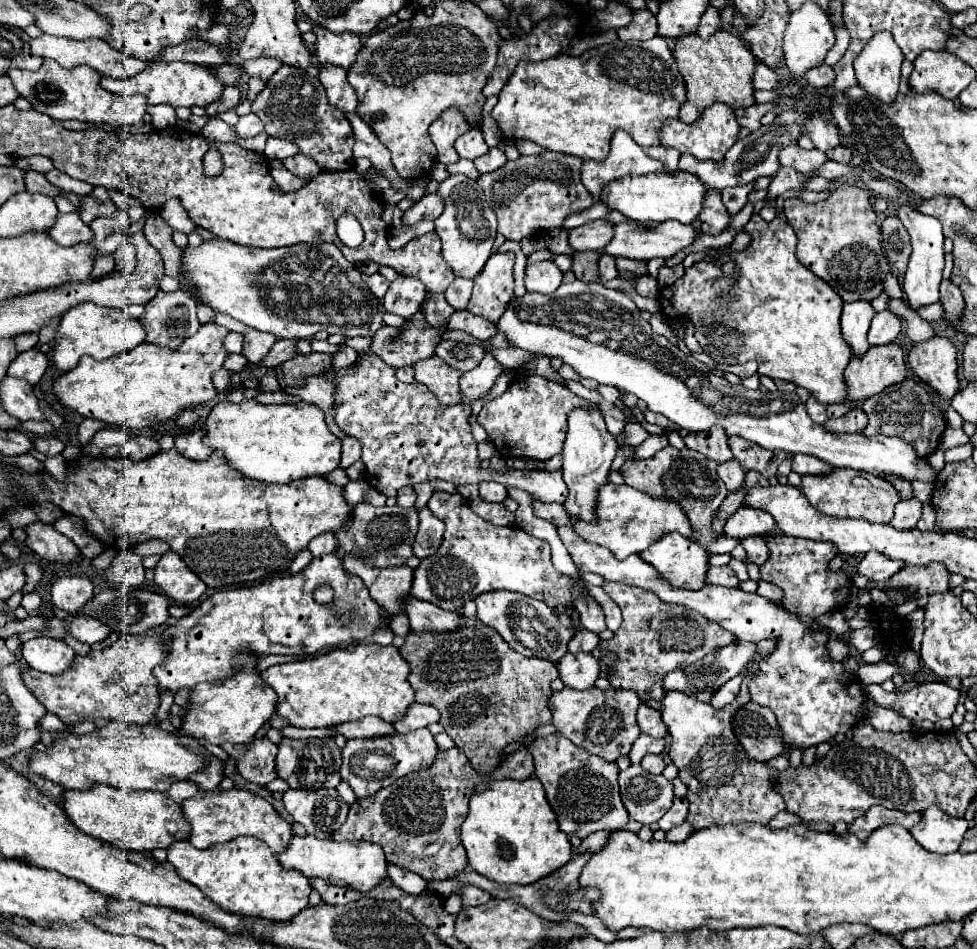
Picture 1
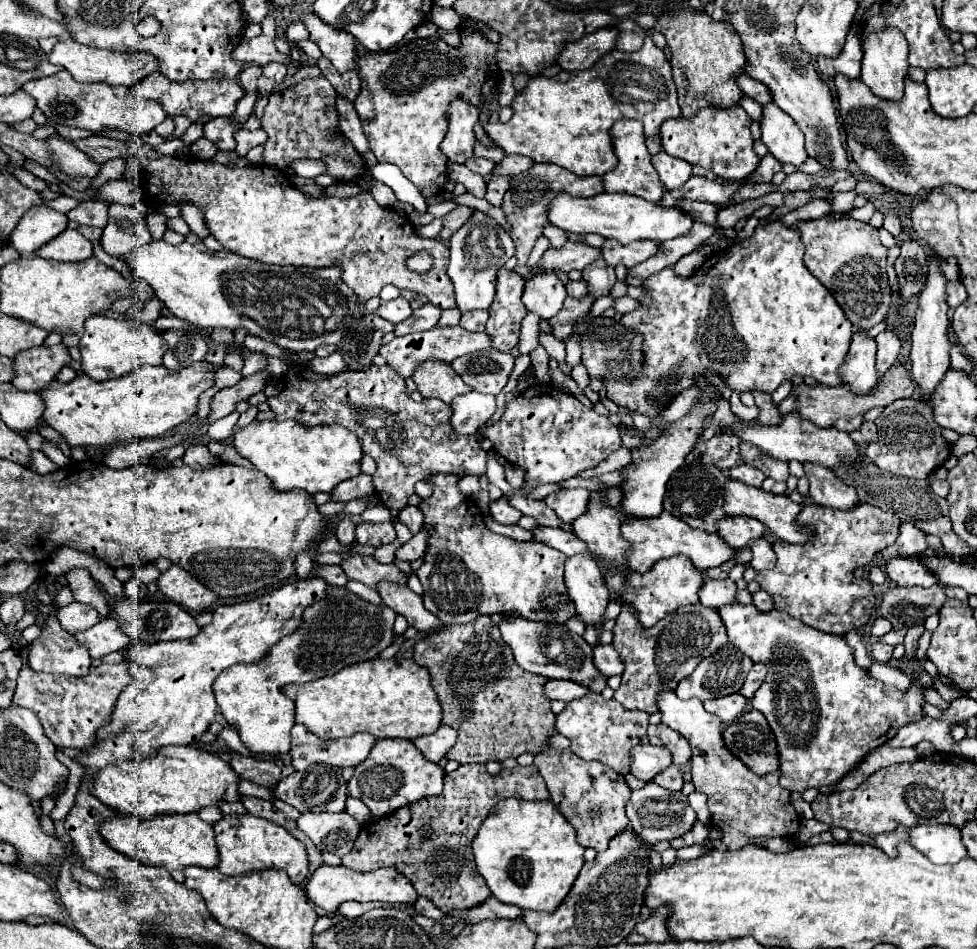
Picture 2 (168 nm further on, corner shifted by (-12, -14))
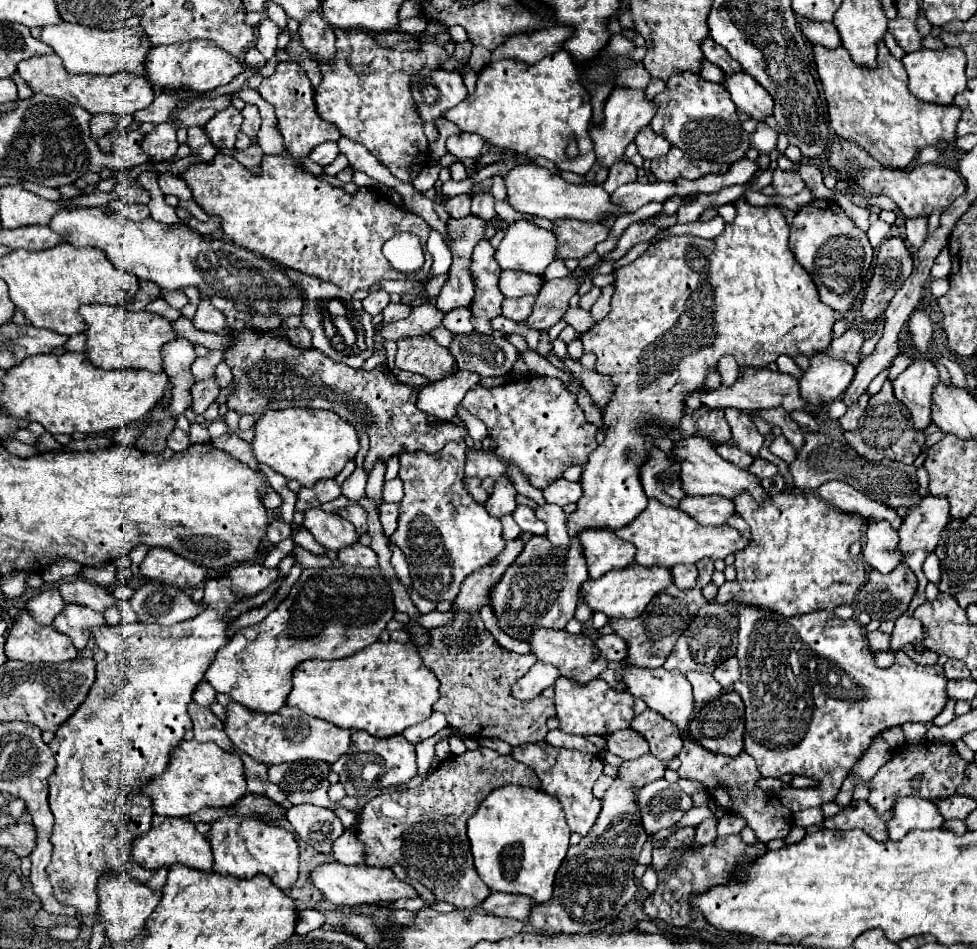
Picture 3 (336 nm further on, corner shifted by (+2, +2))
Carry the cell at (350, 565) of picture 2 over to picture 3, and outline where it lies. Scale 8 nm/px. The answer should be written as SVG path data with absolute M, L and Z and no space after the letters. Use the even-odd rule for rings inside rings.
M322 508L304 512L304 526L312 532L316 542L328 550L340 550L342 546L356 542L356 530L348 520L338 514L328 514Z

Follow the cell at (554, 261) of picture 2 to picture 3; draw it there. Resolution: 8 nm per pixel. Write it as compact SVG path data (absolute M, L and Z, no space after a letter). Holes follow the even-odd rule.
M520 220L508 226L494 258L502 270L542 274L556 258L556 238L550 230Z

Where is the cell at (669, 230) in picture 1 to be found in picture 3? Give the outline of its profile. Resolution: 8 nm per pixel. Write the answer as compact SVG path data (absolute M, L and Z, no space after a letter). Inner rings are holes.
M558 220L552 222L554 236L556 236L556 258L584 258L586 254L594 252L596 244L606 240L608 228L602 224L584 224L580 220Z

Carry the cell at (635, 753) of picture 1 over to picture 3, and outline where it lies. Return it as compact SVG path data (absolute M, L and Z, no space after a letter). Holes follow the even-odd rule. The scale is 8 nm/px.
M626 728L608 736L608 752L612 752L622 760L634 760L648 754L650 750L648 750L648 742L638 732Z

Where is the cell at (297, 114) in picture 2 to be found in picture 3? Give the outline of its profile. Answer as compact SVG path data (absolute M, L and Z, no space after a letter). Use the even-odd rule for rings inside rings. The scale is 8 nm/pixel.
M246 104L246 108L242 110L242 116L244 116L244 122L242 122L242 132L244 132L244 134L248 134L248 136L254 140L254 138L256 138L258 128L260 128L260 122L262 122L260 112L258 112L258 108L256 108L256 106Z

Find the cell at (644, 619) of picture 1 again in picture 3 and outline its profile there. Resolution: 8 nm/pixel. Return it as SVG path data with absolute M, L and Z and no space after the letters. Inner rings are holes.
M670 586L656 594L650 604L646 606L644 614L634 620L608 620L608 624L614 628L616 634L620 634L628 642L628 658L624 662L634 664L638 668L658 668L666 662L668 654L672 652L676 638L688 628L688 624L694 620L700 606L704 606L706 600L700 592L700 588L688 588L680 590L676 586Z

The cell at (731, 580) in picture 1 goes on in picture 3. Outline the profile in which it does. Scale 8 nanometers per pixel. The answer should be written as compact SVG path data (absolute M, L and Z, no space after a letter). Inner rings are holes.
M678 564L678 566L672 566L670 572L672 572L672 580L674 580L674 584L678 588L692 588L692 586L696 586L696 578L698 578L696 566L682 566L682 564Z

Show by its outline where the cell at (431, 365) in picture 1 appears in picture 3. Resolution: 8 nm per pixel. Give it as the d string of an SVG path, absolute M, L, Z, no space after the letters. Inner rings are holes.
M428 334L416 336L408 340L398 340L396 352L396 368L408 370L414 374L422 374L428 380L442 380L454 366L452 354L438 346Z

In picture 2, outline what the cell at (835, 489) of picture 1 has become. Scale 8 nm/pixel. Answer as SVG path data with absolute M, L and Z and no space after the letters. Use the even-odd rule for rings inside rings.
M864 502L846 512L822 508L818 504L804 504L796 522L810 526L814 538L806 544L774 542L772 546L778 556L774 570L762 570L756 574L756 582L762 590L774 596L774 608L784 610L792 618L798 618L822 632L840 636L868 624L876 596L872 592L872 584L854 582L852 572L860 566L868 566L878 550L894 544L902 524L898 516Z

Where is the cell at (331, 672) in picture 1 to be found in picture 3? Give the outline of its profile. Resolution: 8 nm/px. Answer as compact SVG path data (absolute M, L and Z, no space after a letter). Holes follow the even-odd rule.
M374 642L354 656L340 660L306 660L294 670L294 688L288 696L288 706L296 706L314 718L328 720L338 728L366 730L376 738L388 738L402 734L408 726L424 722L432 714L432 704L440 698L438 678L424 666L418 648L398 642Z

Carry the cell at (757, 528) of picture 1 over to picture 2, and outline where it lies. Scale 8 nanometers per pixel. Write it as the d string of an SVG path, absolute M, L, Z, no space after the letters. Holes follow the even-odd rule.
M728 516L718 522L718 536L732 548L746 548L750 540L766 536L766 526L754 518Z

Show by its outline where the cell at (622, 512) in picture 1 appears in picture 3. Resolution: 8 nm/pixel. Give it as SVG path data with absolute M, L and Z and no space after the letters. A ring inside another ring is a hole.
M650 500L648 508L632 524L620 528L616 536L620 536L626 542L632 542L638 548L636 562L646 568L672 568L676 564L696 564L704 558L724 560L726 556L736 554L738 550L744 550L750 544L750 540L740 536L740 532L736 528L730 528L728 524L702 526L694 518L686 516L686 512L678 508L668 508L658 500Z

